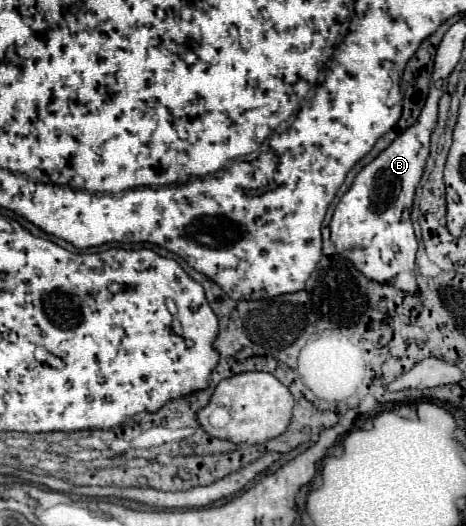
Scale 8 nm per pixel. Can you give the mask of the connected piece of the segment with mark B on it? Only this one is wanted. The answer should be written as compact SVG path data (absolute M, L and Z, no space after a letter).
M431 86L420 119L402 131L372 163L368 163L356 175L352 187L336 205L330 221L332 241L342 257L350 259L364 277L378 283L390 283L408 293L416 291L414 257L418 251L410 209L428 159L430 135L436 127L438 102L443 94L444 88Z

